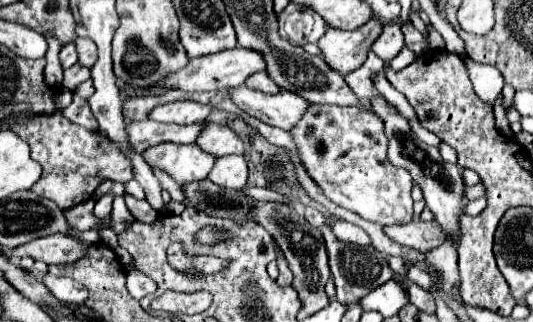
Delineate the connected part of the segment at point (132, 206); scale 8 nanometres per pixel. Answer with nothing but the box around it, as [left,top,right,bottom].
[123,193,159,223]

